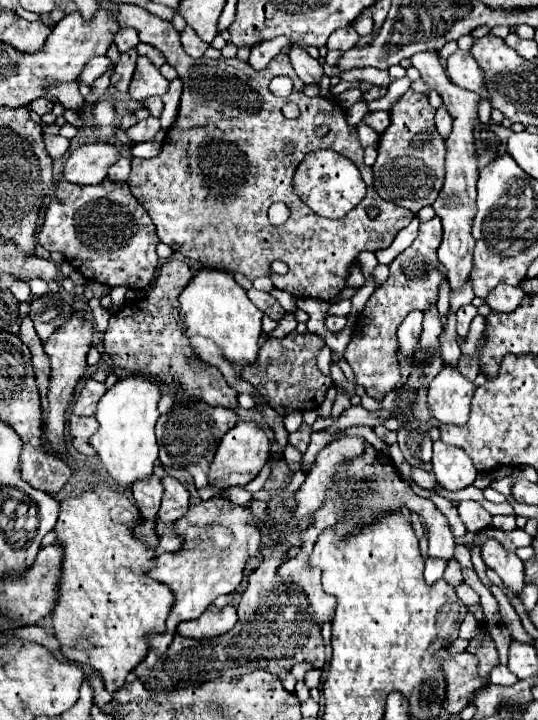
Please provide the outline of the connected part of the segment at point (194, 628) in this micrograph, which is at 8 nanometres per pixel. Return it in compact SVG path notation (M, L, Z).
M210 605L198 619L180 623L178 635L190 637L190 639L212 639L230 631L236 625L236 621L238 621L238 615L232 605L226 605L224 609Z

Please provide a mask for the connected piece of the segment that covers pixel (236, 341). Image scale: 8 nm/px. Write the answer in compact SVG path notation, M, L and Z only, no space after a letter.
M202 269L180 295L180 319L186 327L186 337L202 335L212 339L222 357L232 365L256 365L264 313L248 299L246 291L232 275L218 269Z

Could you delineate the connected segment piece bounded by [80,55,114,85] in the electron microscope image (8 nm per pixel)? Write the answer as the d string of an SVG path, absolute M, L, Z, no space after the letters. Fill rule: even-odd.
M100 55L100 57L94 57L92 61L88 61L88 65L82 69L80 73L80 79L86 83L86 85L92 85L102 73L106 73L108 69L112 69L112 59L108 55Z

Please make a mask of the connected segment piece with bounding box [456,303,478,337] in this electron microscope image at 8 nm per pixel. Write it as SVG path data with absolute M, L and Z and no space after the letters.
M472 303L468 305L462 305L458 311L456 311L456 317L458 317L458 335L460 337L466 337L468 335L468 327L470 327L470 321L476 317L476 307Z

